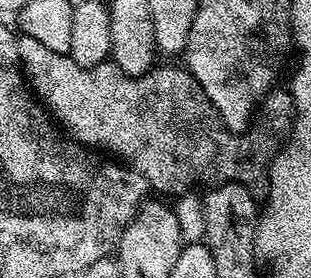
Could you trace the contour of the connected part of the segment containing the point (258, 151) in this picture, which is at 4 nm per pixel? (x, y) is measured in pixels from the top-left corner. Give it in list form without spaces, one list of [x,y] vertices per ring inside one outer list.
[[[26,35],[18,38],[17,58],[32,94],[40,100],[46,112],[56,120],[60,130],[68,138],[83,147],[96,149],[139,172],[152,190],[154,187],[155,190],[162,191],[162,193],[157,192],[162,196],[173,197],[178,193],[188,192],[196,183],[205,183],[204,185],[238,183],[246,187],[254,197],[264,196],[269,181],[269,167],[278,151],[285,146],[285,140],[293,129],[295,112],[293,92],[289,89],[270,90],[261,100],[260,108],[255,115],[255,123],[256,126],[261,126],[266,139],[252,139],[252,134],[233,134],[226,130],[219,112],[213,108],[207,93],[203,93],[199,81],[195,81],[195,77],[184,66],[154,65],[150,71],[142,75],[125,75],[112,61],[94,67],[80,67],[75,65],[69,54],[51,53],[47,45],[39,45],[35,37]]]

